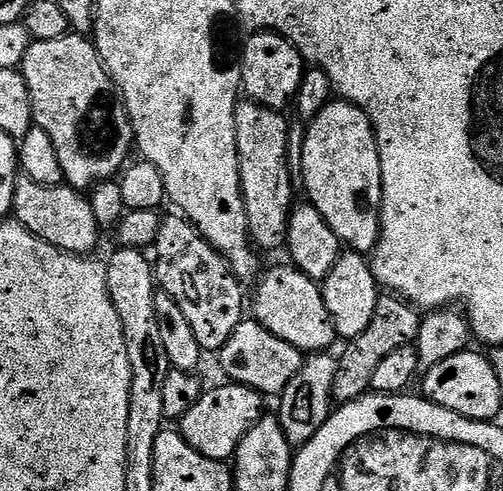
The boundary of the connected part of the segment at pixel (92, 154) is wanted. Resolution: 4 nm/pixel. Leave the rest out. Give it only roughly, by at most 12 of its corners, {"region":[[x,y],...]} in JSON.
{"region":[[83,34],[32,40],[21,71],[64,181],[118,177],[135,131]]}

